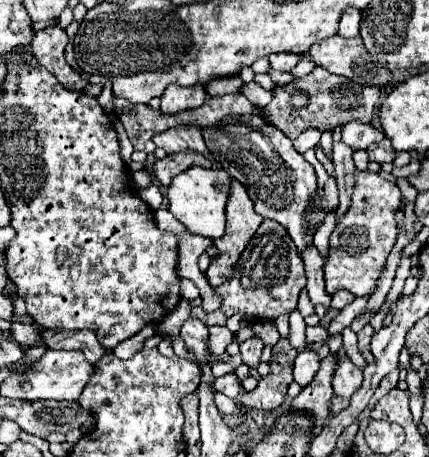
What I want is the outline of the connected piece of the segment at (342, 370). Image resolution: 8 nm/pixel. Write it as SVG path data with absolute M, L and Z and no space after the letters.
M340 350L336 354L336 370L332 378L334 392L342 398L350 398L360 388L360 382L362 382L362 370L350 362L344 350Z

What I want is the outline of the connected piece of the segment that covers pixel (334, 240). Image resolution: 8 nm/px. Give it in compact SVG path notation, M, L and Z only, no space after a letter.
M356 170L352 206L348 214L340 218L330 236L328 260L324 266L326 290L330 296L338 290L348 290L354 296L372 296L376 292L380 274L386 266L386 258L398 238L394 212L400 208L400 198L402 194L396 184L384 180L380 174Z

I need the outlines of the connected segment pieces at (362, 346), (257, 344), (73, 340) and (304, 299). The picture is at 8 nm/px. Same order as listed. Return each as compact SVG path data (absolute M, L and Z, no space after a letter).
M368 324L368 326L364 326L364 328L357 333L358 350L362 352L366 361L369 357L370 334L374 334L374 330L372 330L372 326L370 326L370 324Z
M254 336L250 340L244 340L240 344L240 354L242 354L242 362L246 366L258 366L260 364L260 354L262 354L262 348L264 348L264 342Z
M48 330L40 332L46 346L52 350L82 350L84 356L96 364L104 356L104 348L96 340L92 330Z
M304 287L299 296L297 309L303 317L314 314L314 305L311 303L306 287Z

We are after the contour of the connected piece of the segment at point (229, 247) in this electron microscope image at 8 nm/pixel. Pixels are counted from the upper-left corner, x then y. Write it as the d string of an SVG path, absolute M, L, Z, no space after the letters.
M234 180L230 190L230 200L226 206L226 236L214 242L214 246L220 250L220 256L212 260L206 272L208 284L212 288L232 278L232 270L238 258L242 256L246 244L256 234L260 224L262 224L262 218L254 212L254 204L248 198L244 186Z

